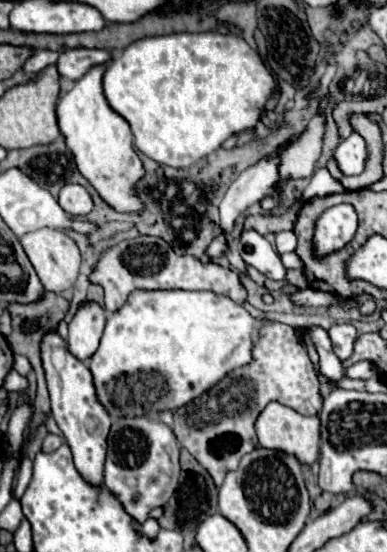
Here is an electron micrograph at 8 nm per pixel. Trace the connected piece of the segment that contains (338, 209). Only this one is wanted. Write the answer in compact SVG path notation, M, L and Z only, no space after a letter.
M336 204L326 208L314 226L314 256L324 258L336 250L342 250L354 238L358 230L358 216L354 206L350 204Z

